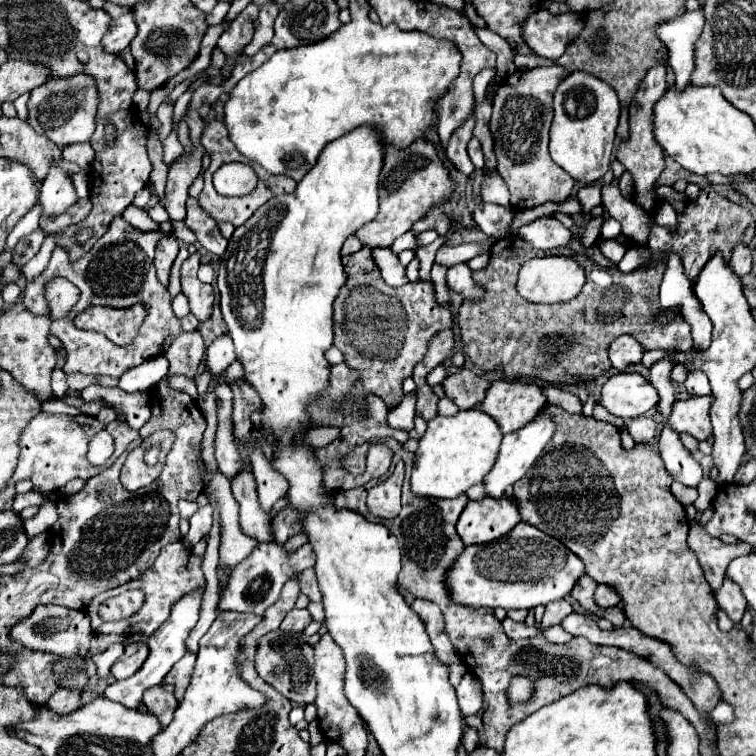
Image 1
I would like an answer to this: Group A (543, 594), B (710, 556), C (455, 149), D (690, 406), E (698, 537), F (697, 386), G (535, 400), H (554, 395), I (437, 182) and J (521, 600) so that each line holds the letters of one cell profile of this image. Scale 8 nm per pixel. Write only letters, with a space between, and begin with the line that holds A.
A J
B E
C
D
F
G
H
I

